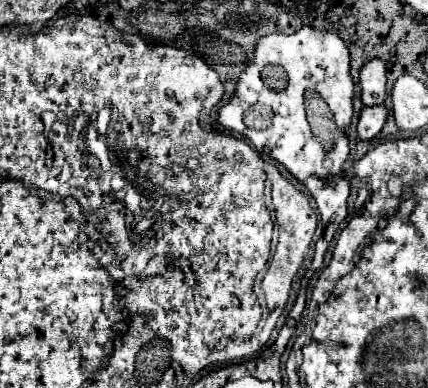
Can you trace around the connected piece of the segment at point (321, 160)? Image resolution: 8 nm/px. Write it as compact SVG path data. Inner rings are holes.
M303 26L293 34L267 34L257 40L253 58L237 80L233 98L219 110L219 124L227 130L243 134L259 152L267 152L273 160L283 164L297 182L301 182L317 202L325 232L315 244L315 256L311 268L305 272L297 299L289 312L288 319L300 320L306 305L306 288L311 276L323 266L323 254L333 240L339 224L347 216L347 184L327 184L333 174L341 174L341 166L349 156L349 140L345 136L335 138L327 150L325 140L317 140L305 118L303 94L305 90L327 92L327 104L337 110L335 124L341 132L347 130L353 114L353 80L349 76L349 50L335 32L315 30ZM339 120L343 124L339 124ZM343 186L343 190L341 190Z

